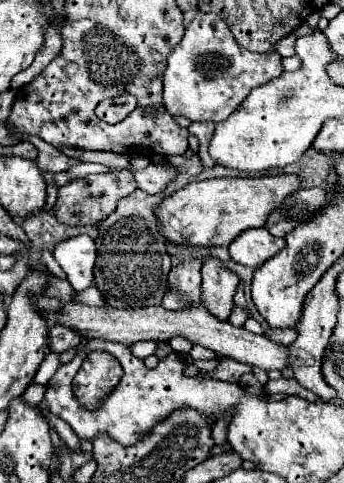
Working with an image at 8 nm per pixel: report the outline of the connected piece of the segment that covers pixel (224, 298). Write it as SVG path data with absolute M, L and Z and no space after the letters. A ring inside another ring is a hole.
M208 258L202 266L202 304L208 304L208 312L218 320L228 320L234 308L234 292L238 288L238 276L232 274L216 258Z

